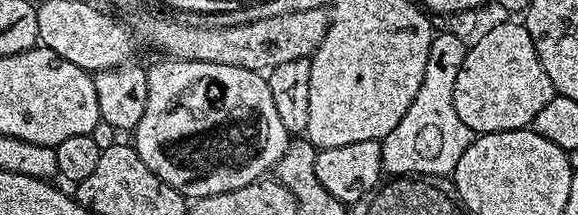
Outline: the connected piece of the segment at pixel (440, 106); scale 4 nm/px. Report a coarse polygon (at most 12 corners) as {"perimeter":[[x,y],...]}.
{"perimeter":[[435,34],[424,81],[381,140],[387,176],[453,176],[467,40]]}

